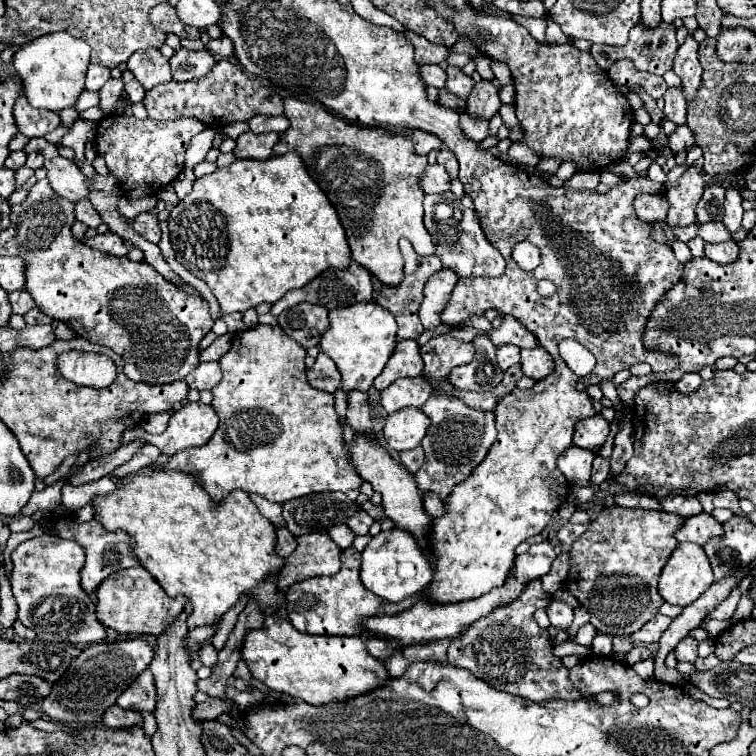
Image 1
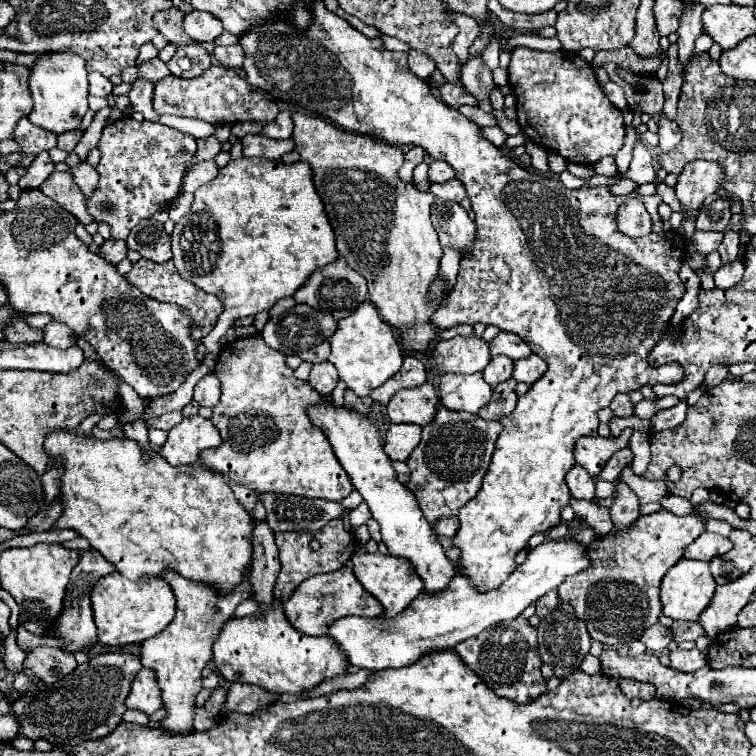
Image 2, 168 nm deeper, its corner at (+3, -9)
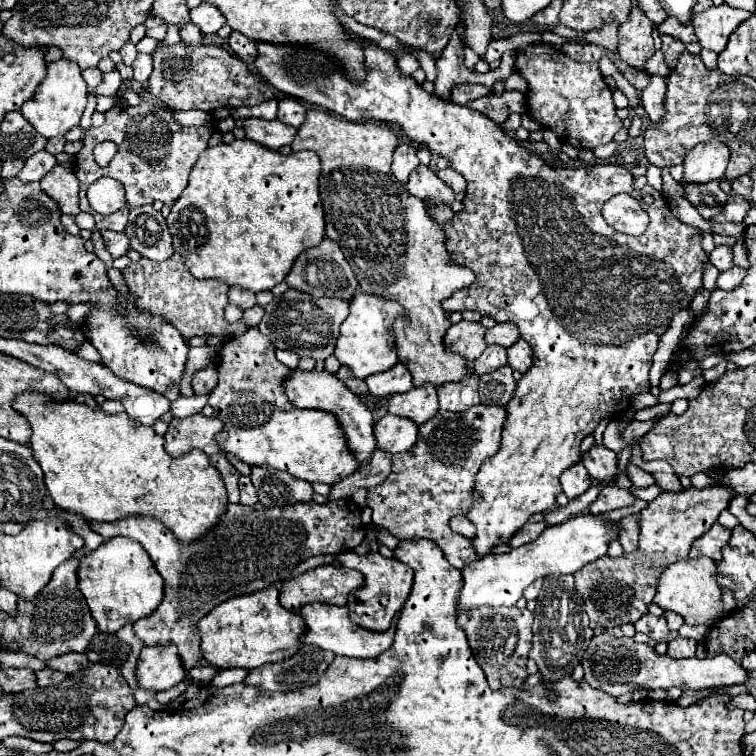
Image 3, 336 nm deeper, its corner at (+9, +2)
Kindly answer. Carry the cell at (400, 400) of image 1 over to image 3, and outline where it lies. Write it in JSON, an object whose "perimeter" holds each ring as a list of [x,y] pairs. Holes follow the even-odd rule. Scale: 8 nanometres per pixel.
{"perimeter":[[[432,385],[412,387],[406,393],[396,393],[390,397],[388,411],[392,415],[400,415],[412,419],[416,425],[426,423],[438,413],[438,395]]]}

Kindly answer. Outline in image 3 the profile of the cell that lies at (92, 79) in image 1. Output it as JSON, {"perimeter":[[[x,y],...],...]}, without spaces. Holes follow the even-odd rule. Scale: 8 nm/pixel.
{"perimeter":[[[86,69],[86,71],[82,71],[82,77],[84,77],[84,81],[88,83],[88,87],[90,89],[94,89],[96,85],[100,85],[102,83],[102,73],[100,73],[100,69]]]}

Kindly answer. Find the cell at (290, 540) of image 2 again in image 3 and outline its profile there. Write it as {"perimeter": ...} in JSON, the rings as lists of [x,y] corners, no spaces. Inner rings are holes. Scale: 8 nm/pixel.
{"perimeter":[[[336,499],[322,505],[308,501],[308,505],[286,507],[266,507],[260,503],[244,507],[240,503],[228,503],[218,525],[192,545],[180,545],[172,537],[172,531],[154,517],[124,517],[116,523],[100,525],[88,521],[88,525],[104,539],[124,535],[136,539],[148,551],[156,571],[164,579],[164,599],[152,615],[134,623],[134,633],[146,645],[174,643],[186,669],[192,669],[202,659],[200,635],[194,627],[216,605],[230,597],[254,593],[288,579],[288,571],[310,555],[344,553],[366,539],[360,507],[352,499]],[[288,549],[294,551],[290,557]]]}

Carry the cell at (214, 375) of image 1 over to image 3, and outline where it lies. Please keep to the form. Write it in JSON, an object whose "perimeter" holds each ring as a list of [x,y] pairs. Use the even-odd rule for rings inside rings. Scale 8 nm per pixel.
{"perimeter":[[[208,365],[208,367],[200,369],[200,371],[196,371],[192,375],[192,389],[194,389],[194,393],[196,395],[208,395],[218,383],[216,373],[218,373],[216,365]]]}

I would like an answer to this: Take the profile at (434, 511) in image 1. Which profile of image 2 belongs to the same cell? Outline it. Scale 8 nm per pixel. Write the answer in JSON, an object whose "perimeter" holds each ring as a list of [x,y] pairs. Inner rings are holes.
{"perimeter":[[[452,516],[452,518],[442,518],[442,520],[438,520],[438,524],[434,524],[434,530],[436,530],[438,536],[448,536],[448,538],[452,538],[452,536],[456,534],[458,526],[460,526],[458,518]]]}

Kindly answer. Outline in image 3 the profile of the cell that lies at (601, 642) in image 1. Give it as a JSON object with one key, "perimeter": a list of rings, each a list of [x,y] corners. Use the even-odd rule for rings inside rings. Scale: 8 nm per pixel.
{"perimeter":[[[600,633],[590,639],[588,649],[582,657],[584,679],[592,689],[600,689],[612,697],[620,697],[624,693],[634,693],[636,689],[670,689],[678,687],[682,691],[694,689],[716,689],[730,687],[748,681],[748,673],[740,663],[726,655],[706,657],[706,659],[672,659],[668,655],[658,655],[652,645],[636,643],[628,637],[616,637],[612,633]]]}

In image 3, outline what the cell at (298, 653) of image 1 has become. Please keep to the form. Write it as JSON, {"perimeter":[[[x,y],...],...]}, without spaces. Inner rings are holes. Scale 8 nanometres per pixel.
{"perimeter":[[[276,587],[224,601],[216,605],[216,609],[208,613],[208,617],[198,621],[198,631],[202,637],[202,657],[218,669],[254,669],[262,667],[264,663],[284,661],[298,651],[302,629],[304,621],[300,619],[300,615],[284,609],[278,603]]]}

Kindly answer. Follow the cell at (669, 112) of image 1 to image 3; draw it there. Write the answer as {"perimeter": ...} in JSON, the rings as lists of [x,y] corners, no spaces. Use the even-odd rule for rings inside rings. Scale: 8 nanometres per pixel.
{"perimeter":[[[662,35],[662,53],[664,53],[664,57],[666,57],[666,63],[674,69],[676,67],[676,63],[678,63],[678,57],[680,57],[680,53],[686,49],[686,45],[680,41],[680,39],[676,39],[676,37],[670,37],[670,35]]]}

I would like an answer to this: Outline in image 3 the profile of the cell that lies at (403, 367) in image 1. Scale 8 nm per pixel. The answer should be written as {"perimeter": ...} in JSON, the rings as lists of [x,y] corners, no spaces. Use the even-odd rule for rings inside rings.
{"perimeter":[[[396,363],[392,369],[368,377],[366,385],[376,397],[390,397],[392,393],[404,393],[412,389],[412,375],[404,363]]]}

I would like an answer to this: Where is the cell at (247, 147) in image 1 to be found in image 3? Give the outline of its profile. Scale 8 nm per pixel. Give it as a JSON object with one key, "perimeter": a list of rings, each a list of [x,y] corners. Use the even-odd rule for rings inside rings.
{"perimeter":[[[244,119],[244,131],[246,137],[268,147],[268,149],[280,149],[284,145],[290,145],[294,141],[296,129],[292,125],[286,125],[278,119],[266,121],[266,119]]]}

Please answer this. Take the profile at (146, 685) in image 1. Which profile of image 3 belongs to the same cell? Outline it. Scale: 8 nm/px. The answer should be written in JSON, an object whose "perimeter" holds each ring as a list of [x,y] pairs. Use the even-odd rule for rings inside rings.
{"perimeter":[[[176,645],[144,647],[138,657],[136,677],[142,689],[164,691],[178,685],[186,677],[186,669],[180,665]]]}

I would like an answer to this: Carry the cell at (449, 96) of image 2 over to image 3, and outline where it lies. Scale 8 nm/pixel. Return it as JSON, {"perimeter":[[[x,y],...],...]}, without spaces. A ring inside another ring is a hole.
{"perimeter":[[[458,85],[458,87],[452,91],[452,101],[458,103],[458,105],[466,105],[468,101],[486,97],[486,95],[490,95],[490,93],[492,93],[492,89],[488,89],[488,87],[484,87],[484,85]]]}

